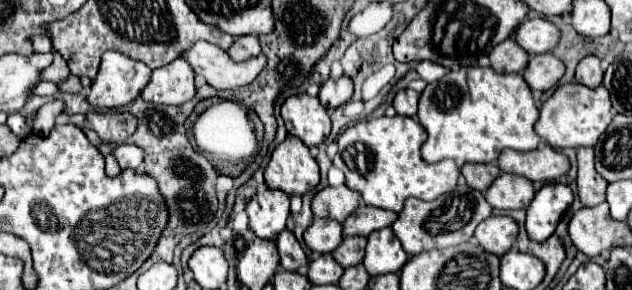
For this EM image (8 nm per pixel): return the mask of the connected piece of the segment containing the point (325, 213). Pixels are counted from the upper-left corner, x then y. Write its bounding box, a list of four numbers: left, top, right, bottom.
[312,186,360,222]

